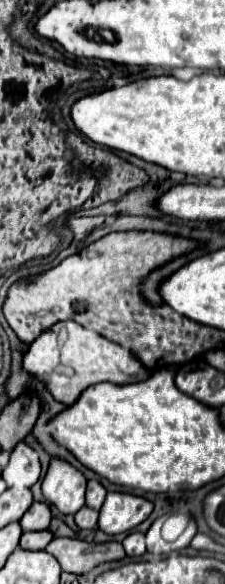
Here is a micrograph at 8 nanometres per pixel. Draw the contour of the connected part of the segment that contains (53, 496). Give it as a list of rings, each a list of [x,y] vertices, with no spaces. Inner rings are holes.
[[[51,459],[47,475],[41,483],[45,501],[63,515],[75,515],[85,505],[87,479],[67,461]]]

